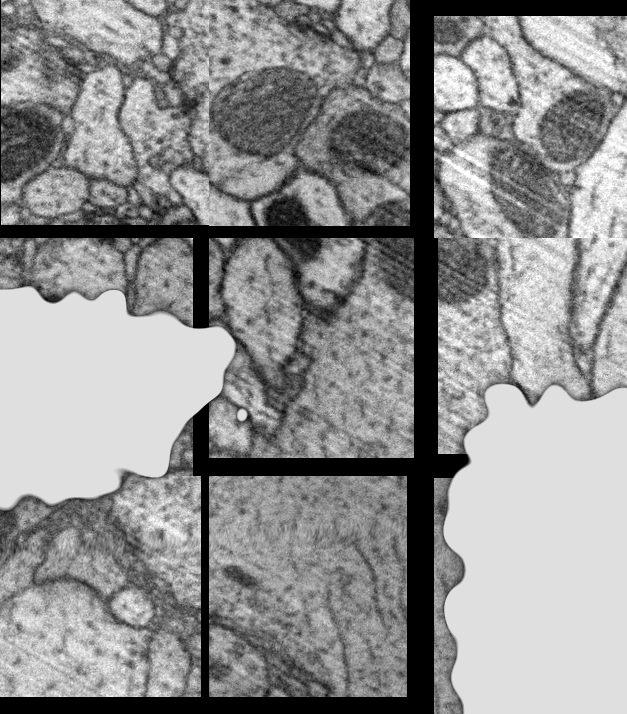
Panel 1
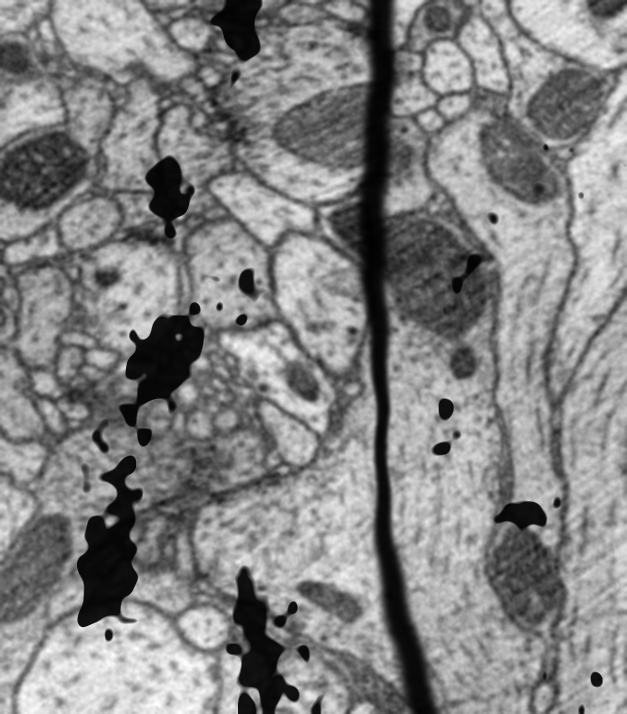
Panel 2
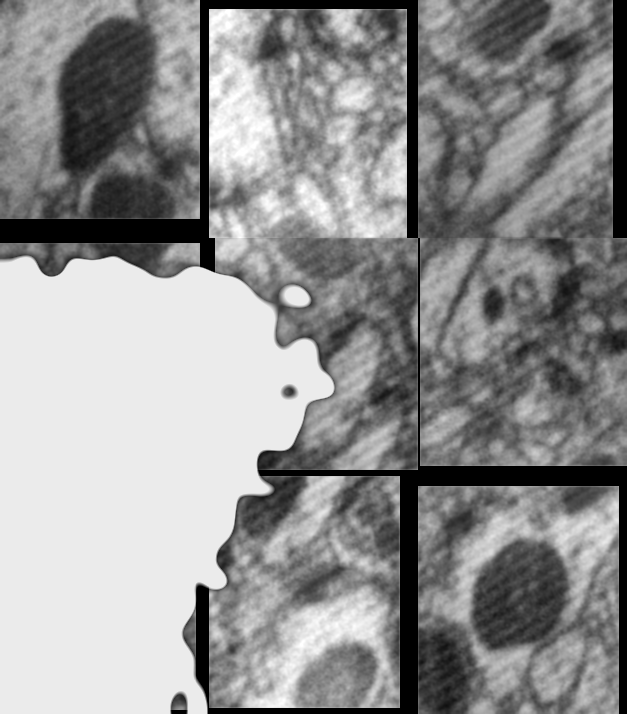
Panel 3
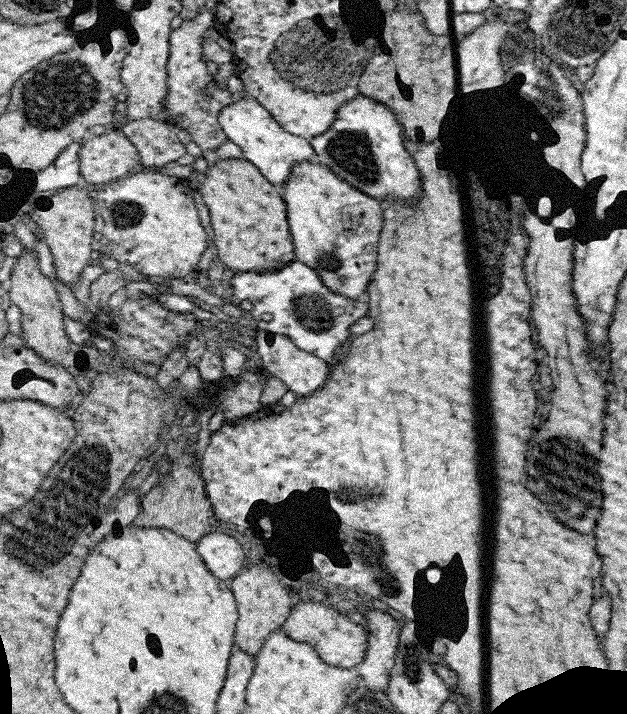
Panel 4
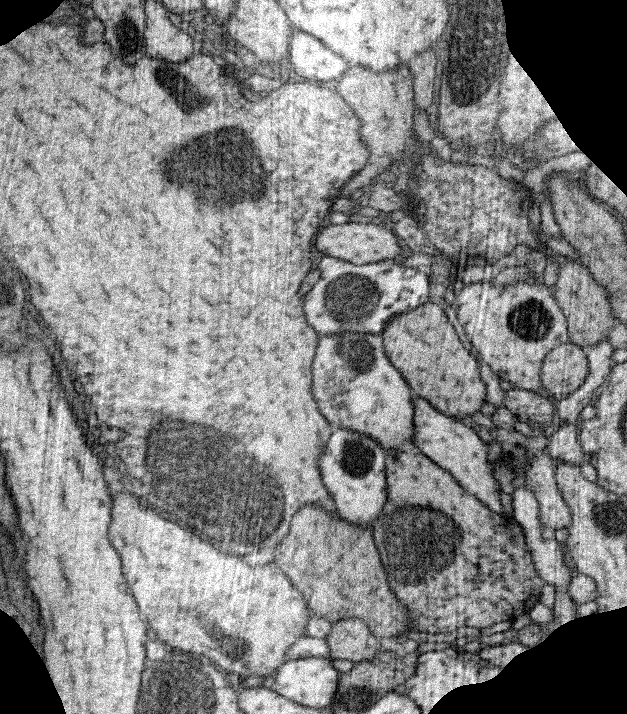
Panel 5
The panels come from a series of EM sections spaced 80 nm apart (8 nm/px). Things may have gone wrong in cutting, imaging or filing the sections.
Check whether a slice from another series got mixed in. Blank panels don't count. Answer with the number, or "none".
3

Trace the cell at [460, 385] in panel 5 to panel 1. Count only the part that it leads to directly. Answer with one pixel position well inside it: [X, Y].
[172, 286]

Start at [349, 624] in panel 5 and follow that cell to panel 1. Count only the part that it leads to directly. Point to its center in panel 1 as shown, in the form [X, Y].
[384, 79]

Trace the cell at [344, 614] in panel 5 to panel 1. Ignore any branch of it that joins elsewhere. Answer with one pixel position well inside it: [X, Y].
[354, 127]

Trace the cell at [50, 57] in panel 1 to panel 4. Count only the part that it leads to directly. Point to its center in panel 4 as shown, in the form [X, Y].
[7, 52]

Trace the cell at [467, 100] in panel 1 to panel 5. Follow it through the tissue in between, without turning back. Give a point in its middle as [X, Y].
[313, 681]

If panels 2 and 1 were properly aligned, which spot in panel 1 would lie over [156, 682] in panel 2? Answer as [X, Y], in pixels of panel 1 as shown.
[93, 655]

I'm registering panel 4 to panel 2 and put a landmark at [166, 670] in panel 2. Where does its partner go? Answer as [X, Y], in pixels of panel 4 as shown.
[191, 604]

